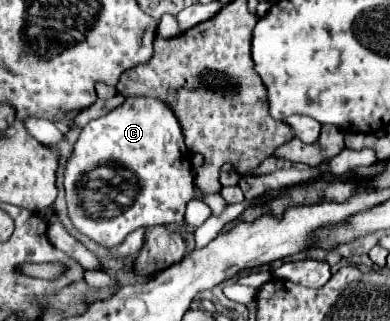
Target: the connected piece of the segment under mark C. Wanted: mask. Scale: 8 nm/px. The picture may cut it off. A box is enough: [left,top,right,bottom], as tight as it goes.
[64,96,228,248]

